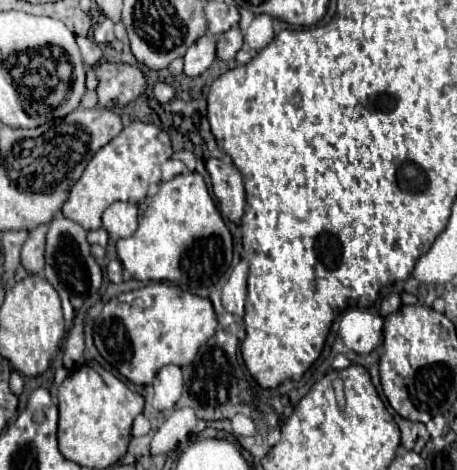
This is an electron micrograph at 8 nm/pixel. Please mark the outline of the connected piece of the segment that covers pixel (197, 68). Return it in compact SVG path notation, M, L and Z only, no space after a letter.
M205 34L205 36L197 38L197 42L183 56L183 60L185 60L185 70L183 72L187 76L199 76L201 72L205 72L213 64L215 58L217 58L215 40L209 34Z

